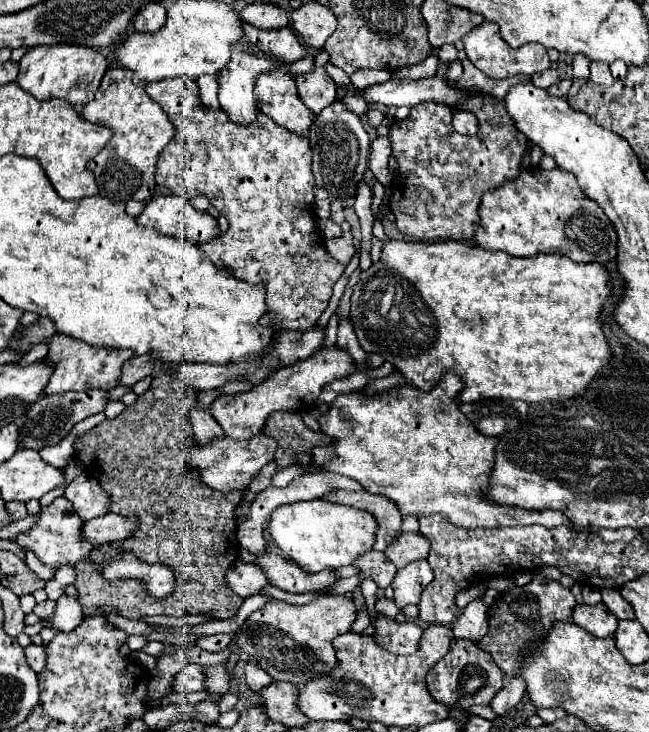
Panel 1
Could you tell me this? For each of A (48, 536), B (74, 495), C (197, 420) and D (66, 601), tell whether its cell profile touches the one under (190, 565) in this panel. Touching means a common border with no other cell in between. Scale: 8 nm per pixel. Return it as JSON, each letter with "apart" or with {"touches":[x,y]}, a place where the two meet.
{"A":{"touches":[84,557]},"B":{"touches":[101,488]},"C":{"touches":[190,423]},"D":{"touches":[80,607]}}

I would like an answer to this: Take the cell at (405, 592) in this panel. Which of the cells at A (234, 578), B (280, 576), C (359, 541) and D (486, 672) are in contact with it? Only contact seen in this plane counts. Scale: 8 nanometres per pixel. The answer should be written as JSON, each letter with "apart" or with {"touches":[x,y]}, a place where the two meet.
{"A":"apart","B":"apart","C":"apart","D":"apart"}

